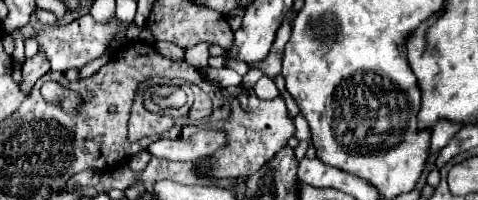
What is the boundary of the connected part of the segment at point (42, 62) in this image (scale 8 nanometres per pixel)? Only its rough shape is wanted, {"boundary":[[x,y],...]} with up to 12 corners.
{"boundary":[[38,52],[22,64],[22,94],[28,96],[34,82],[42,78],[50,64]]}

